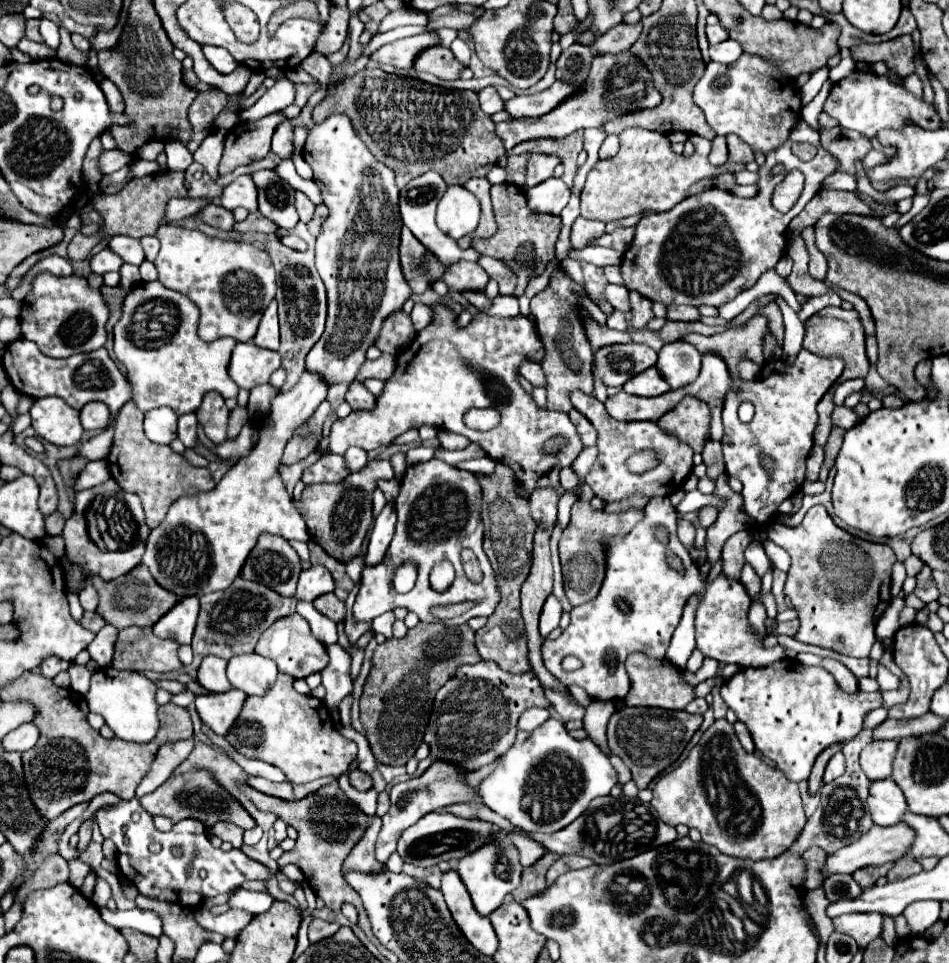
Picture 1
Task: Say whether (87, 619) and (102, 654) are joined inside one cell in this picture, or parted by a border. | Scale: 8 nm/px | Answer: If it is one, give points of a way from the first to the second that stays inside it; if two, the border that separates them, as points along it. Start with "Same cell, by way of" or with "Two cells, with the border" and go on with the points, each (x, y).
Two cells, with the border (96, 634), (106, 624)

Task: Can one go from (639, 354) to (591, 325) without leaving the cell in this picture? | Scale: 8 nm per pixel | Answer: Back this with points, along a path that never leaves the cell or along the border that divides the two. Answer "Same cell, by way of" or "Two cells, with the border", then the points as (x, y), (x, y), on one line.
Two cells, with the border (594, 351), (598, 350), (599, 348), (610, 346), (613, 344), (628, 344), (631, 342)

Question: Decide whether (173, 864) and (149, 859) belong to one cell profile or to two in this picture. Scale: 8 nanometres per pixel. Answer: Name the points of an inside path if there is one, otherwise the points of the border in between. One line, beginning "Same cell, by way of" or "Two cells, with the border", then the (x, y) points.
Same cell, by way of (161, 858)

